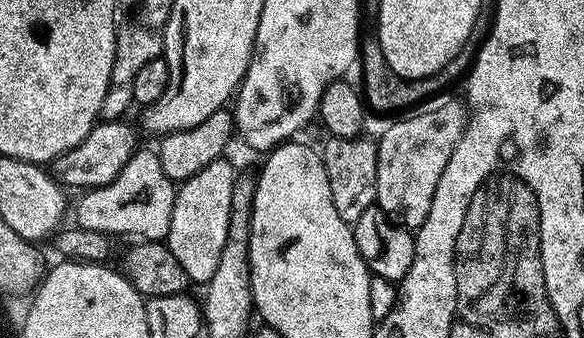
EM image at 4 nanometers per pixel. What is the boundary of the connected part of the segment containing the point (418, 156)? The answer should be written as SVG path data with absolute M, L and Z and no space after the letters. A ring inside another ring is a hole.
M440 106L437 110L421 109L396 122L378 138L378 180L376 206L405 230L417 231L430 212L434 188L446 172L446 164L458 144L466 125L466 110L460 106ZM412 117L413 118L408 118Z

